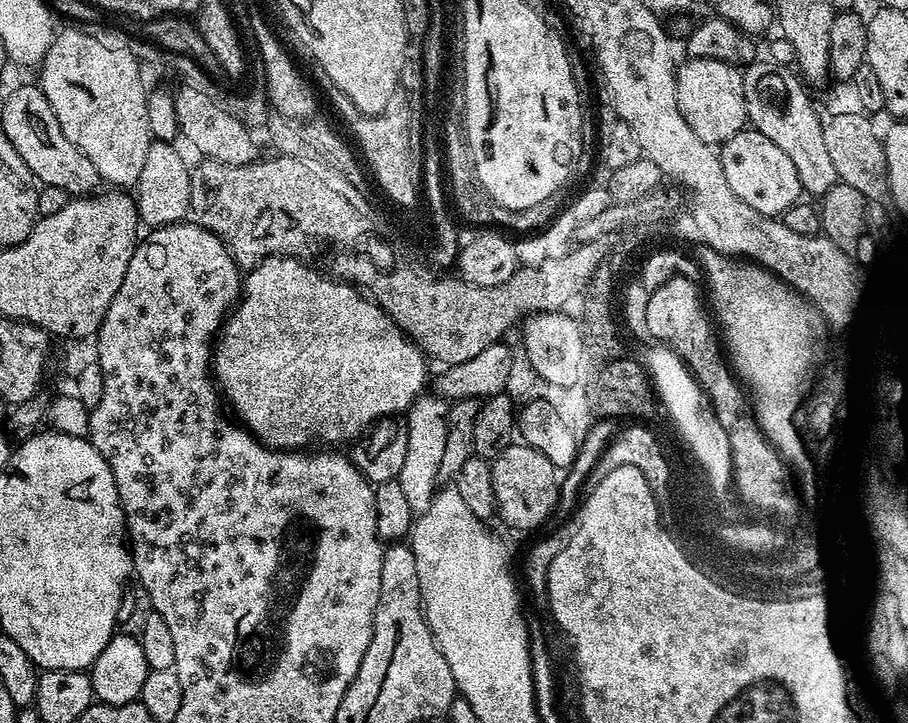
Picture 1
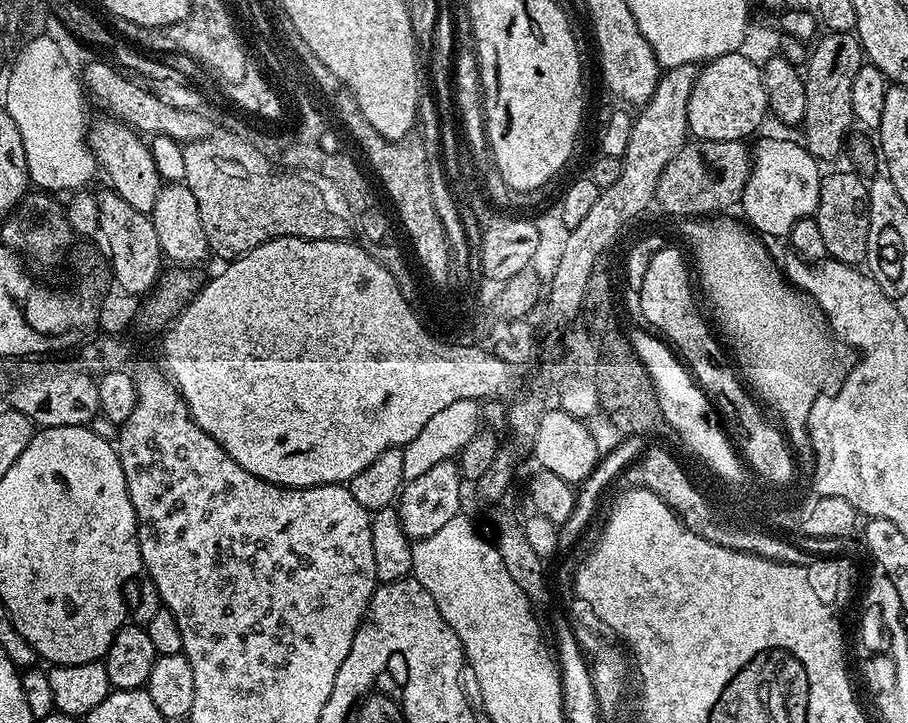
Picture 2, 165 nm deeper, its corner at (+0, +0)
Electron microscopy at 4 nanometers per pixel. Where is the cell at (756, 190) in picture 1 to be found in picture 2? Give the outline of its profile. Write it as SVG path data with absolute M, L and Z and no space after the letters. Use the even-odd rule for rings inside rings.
M760 140L754 144L752 157L752 173L744 187L742 197L743 219L761 237L787 237L788 231L796 222L802 222L807 216L815 217L820 182L821 165L815 156L808 153L803 143L792 140Z

